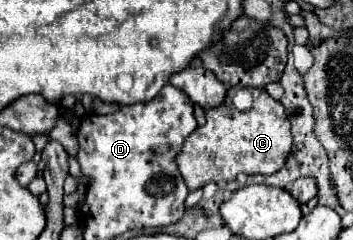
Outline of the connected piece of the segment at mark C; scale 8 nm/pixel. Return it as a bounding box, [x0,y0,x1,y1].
[177,88,293,190]

